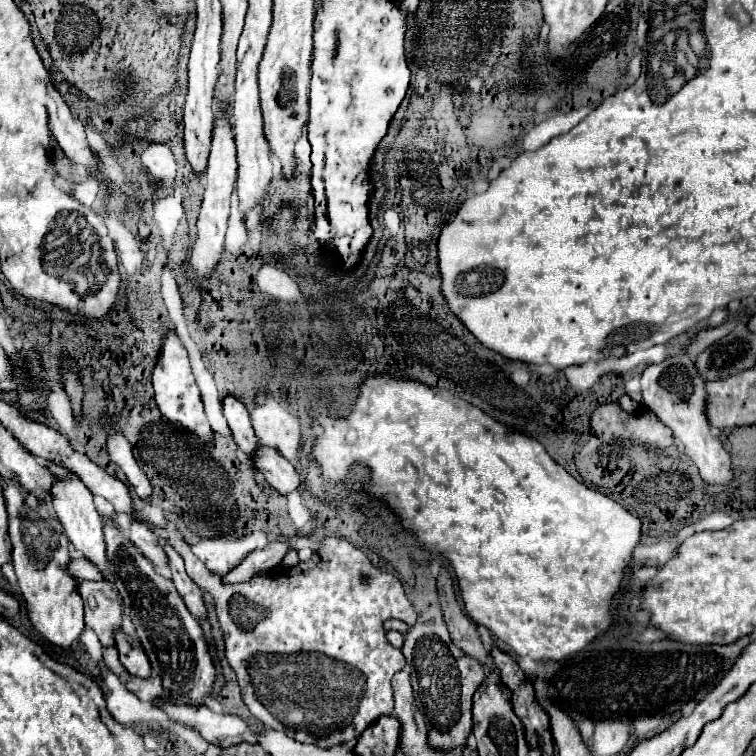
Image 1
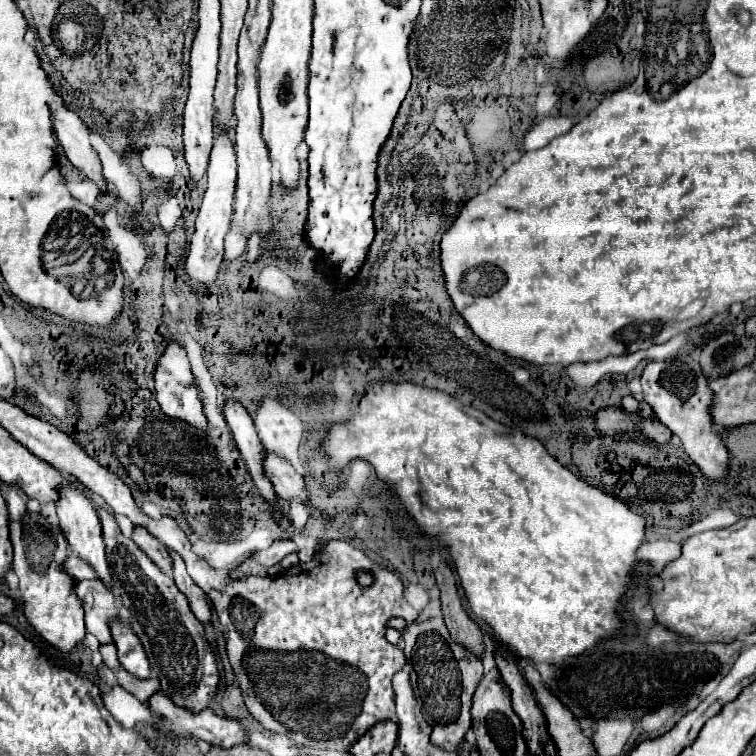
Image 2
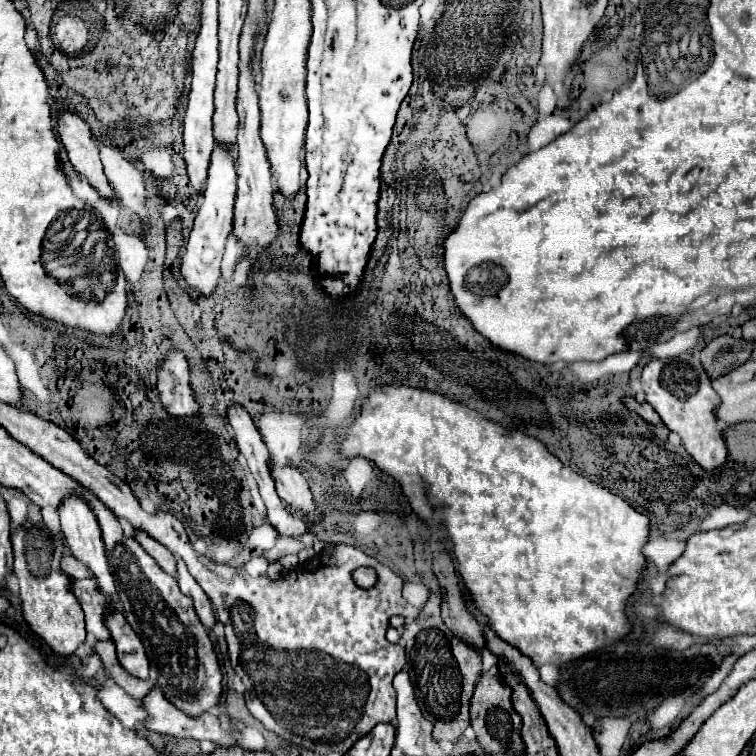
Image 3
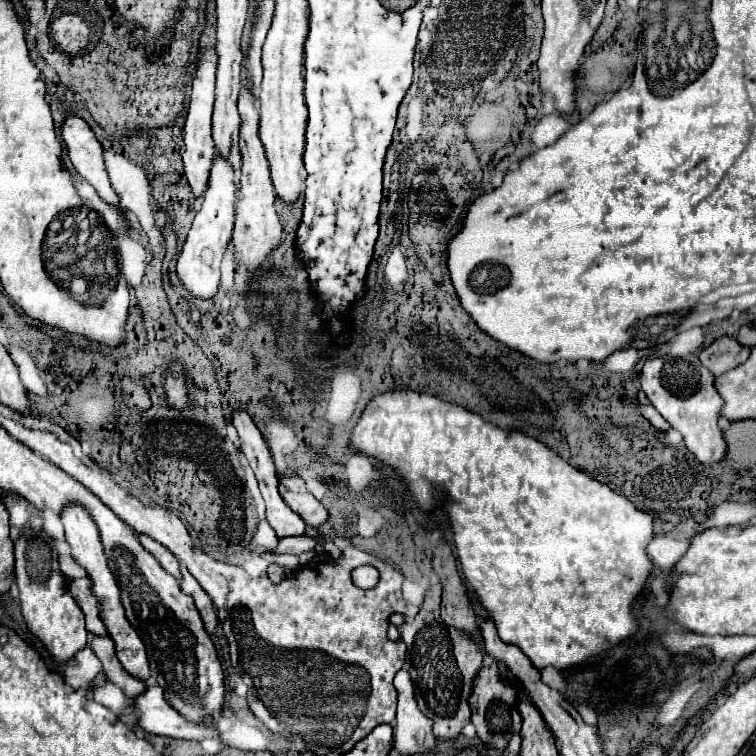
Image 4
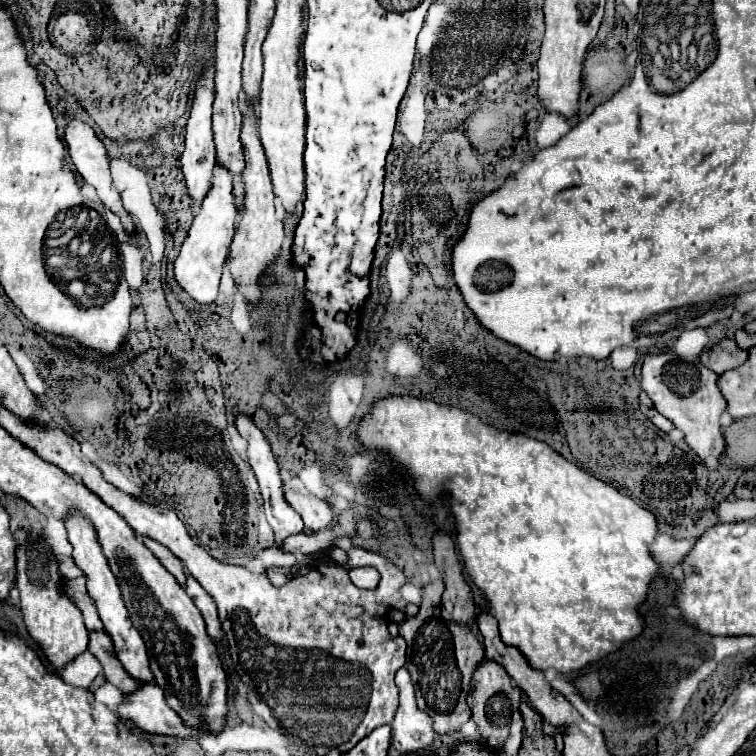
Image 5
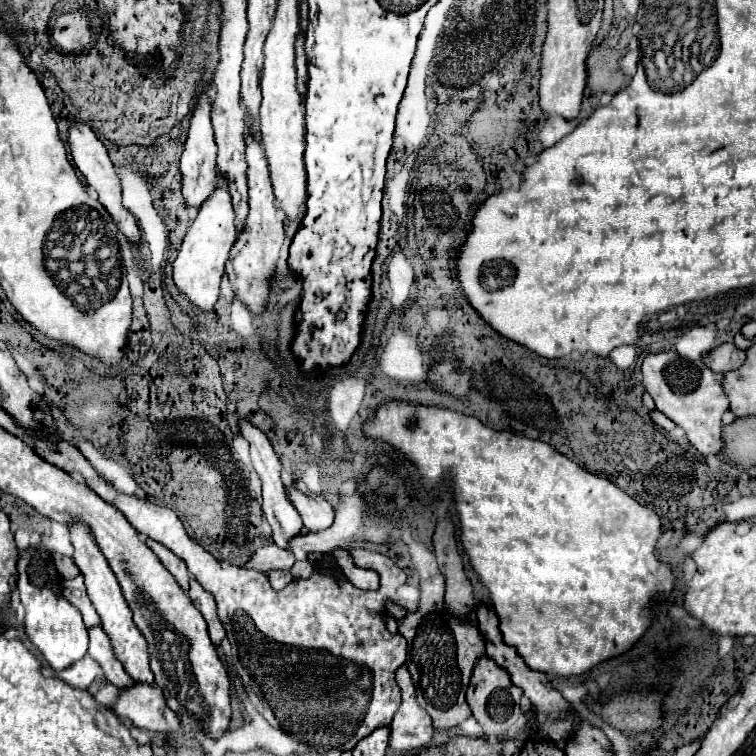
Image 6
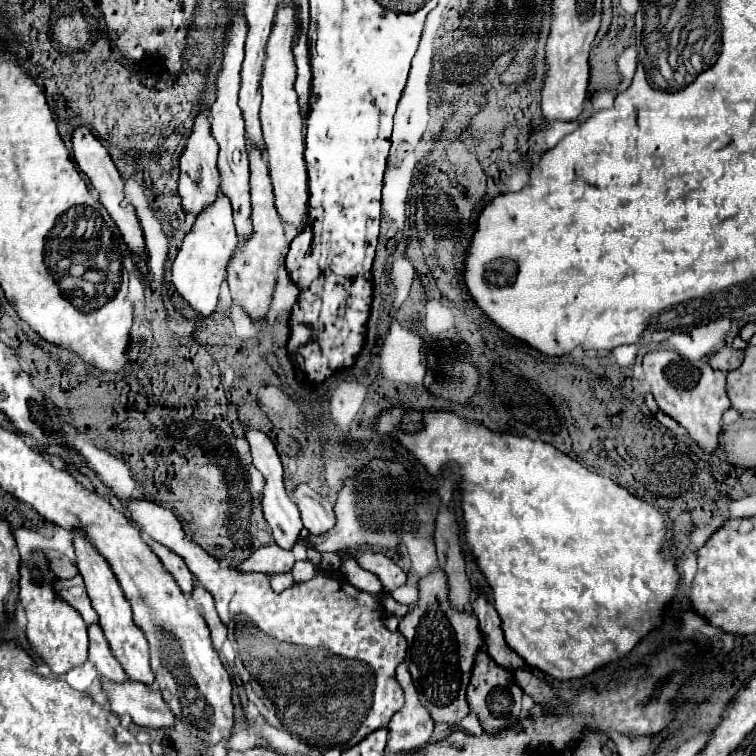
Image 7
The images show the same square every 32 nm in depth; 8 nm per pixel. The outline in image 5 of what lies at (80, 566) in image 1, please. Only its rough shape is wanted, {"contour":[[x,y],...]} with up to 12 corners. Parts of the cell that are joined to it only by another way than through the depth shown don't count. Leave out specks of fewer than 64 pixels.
{"contour":[[56,556],[64,578],[78,578],[82,570],[68,556]]}

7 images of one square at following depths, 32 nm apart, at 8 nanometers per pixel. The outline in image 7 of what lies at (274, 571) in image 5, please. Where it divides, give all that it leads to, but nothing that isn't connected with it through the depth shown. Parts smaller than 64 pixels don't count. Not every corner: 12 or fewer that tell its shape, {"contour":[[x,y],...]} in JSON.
{"contour":[[272,574],[272,590],[276,594],[294,586],[290,574]]}

